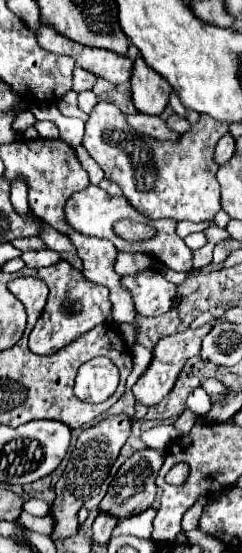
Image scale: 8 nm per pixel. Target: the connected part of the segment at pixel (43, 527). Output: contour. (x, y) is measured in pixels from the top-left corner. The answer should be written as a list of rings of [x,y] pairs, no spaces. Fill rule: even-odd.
[[[21,512],[19,514],[19,522],[29,528],[29,530],[35,530],[39,534],[51,534],[51,528],[53,528],[53,518],[51,516],[43,516],[43,518],[37,518],[37,516],[31,516],[27,512]]]

